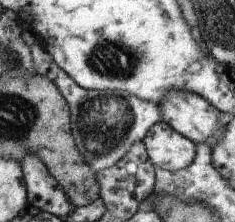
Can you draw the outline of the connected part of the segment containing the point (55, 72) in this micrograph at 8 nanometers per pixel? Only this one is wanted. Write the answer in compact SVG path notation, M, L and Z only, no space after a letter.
M37 43L30 47L30 53L32 54L34 72L57 83L64 99L68 101L71 108L75 145L79 148L85 163L88 163L89 167L93 167L93 171L104 171L115 163L119 163L129 153L133 143L145 139L145 135L157 123L162 122L164 116L161 115L160 105L143 101L143 99L139 99L135 95L129 95L129 93L85 90L53 61L47 49Z

